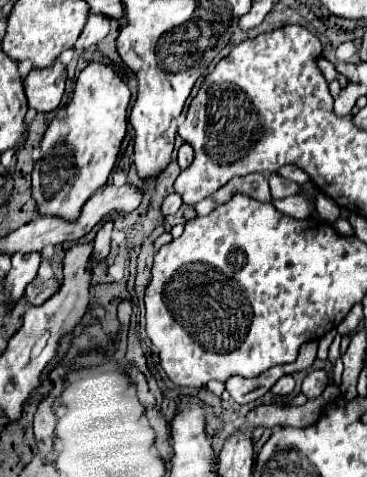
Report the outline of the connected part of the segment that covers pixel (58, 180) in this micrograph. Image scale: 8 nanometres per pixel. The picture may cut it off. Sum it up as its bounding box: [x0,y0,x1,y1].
[32,62,130,222]

